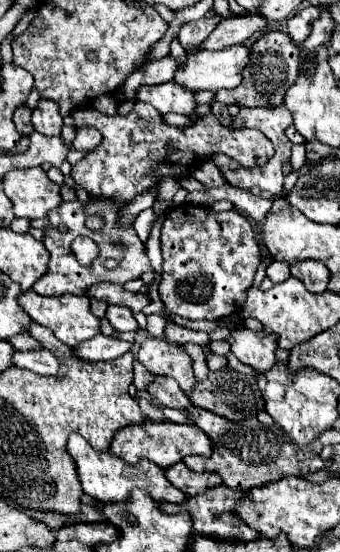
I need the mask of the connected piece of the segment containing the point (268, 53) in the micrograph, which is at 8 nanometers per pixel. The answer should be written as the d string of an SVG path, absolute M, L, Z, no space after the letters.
M272 30L258 38L252 48L250 48L250 62L242 72L242 82L234 90L220 90L216 92L216 98L224 102L226 106L236 104L236 106L246 106L246 108L256 108L256 106L282 106L284 92L296 82L298 78L298 48L294 46L292 38L286 32Z

